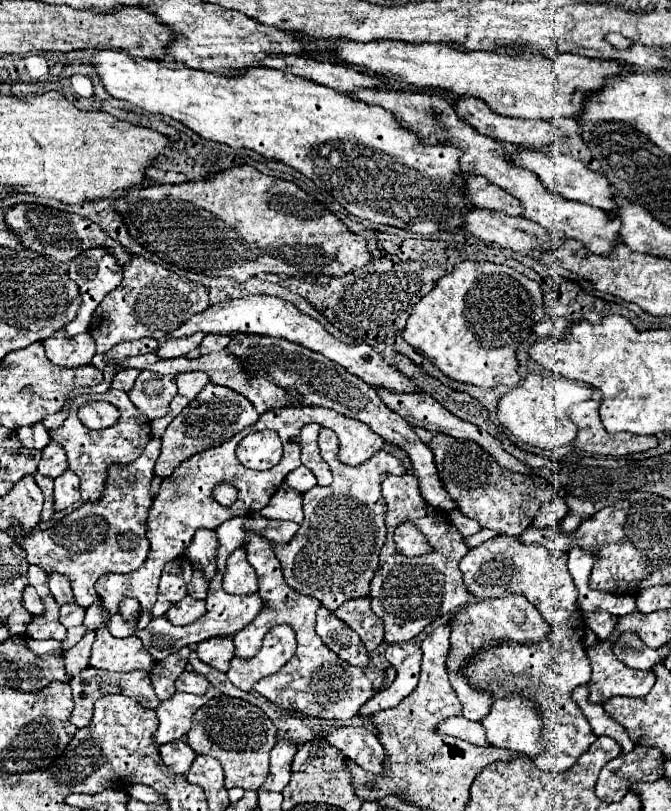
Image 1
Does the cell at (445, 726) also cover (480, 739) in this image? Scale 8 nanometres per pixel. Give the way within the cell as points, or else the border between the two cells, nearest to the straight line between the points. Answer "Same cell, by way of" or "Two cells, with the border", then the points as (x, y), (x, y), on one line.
Same cell, by way of (463, 732)

